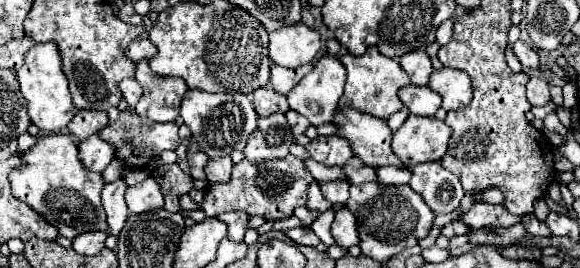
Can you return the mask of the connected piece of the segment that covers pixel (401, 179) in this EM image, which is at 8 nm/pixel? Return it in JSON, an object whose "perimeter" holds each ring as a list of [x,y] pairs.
{"perimeter":[[[398,166],[378,168],[378,182],[380,184],[408,184],[410,182],[410,170],[398,168]]]}

